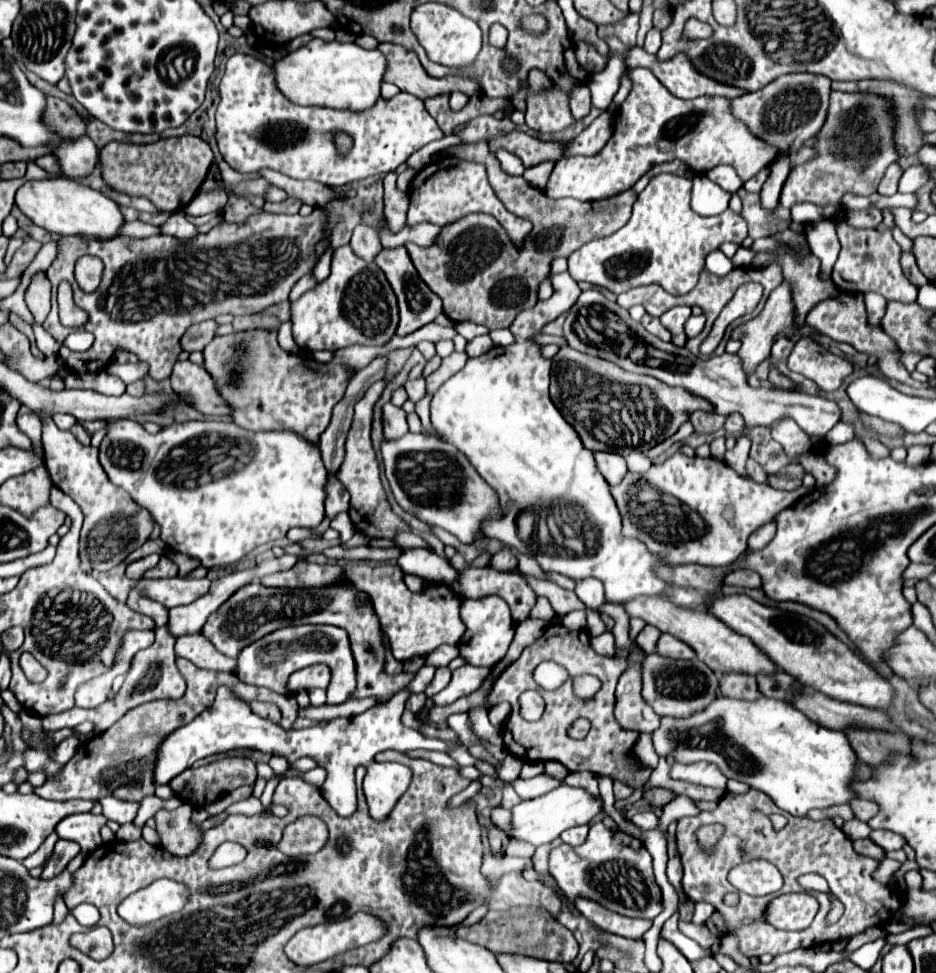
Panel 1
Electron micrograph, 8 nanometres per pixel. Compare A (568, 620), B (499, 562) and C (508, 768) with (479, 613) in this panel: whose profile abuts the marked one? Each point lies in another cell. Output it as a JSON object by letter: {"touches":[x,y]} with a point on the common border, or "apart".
{"A":"apart","B":"apart","C":"apart"}

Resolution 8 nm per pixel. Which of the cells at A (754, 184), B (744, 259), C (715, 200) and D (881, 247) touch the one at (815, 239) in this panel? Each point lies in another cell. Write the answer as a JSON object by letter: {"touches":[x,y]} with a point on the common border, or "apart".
{"A":"apart","B":"apart","C":"apart","D":{"touches":[838,241]}}

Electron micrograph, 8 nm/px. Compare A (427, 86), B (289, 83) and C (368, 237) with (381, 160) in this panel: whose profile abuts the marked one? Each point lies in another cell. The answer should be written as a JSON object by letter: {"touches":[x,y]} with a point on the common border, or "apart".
{"A":{"touches":[412,94]},"B":{"touches":[316,105]},"C":"apart"}

